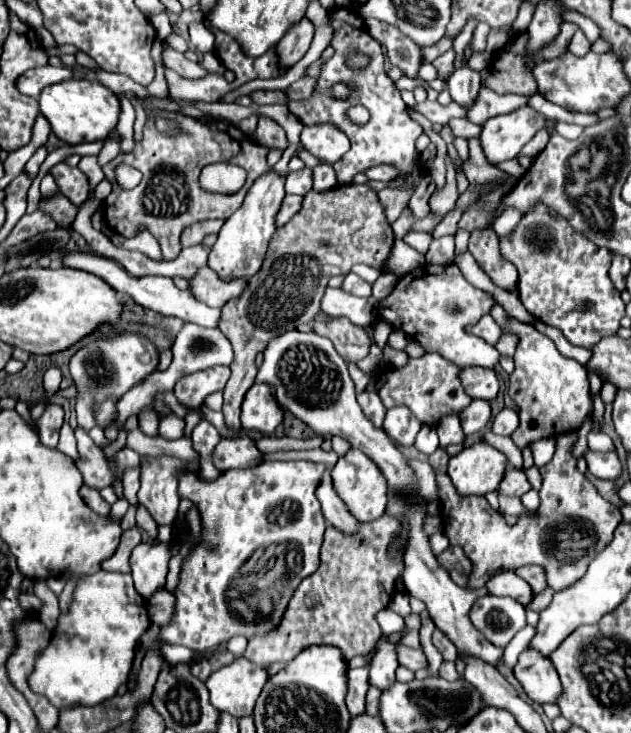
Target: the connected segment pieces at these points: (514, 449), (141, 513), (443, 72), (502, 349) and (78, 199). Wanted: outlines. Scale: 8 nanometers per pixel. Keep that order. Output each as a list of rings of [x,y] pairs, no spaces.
[[[488,432],[485,434],[484,438],[488,444],[504,453],[510,464],[512,463],[514,465],[514,462],[519,462],[519,454],[522,454],[522,451],[513,443],[510,437]]]
[[[137,507],[137,527],[145,529],[153,539],[157,537],[157,523],[153,523],[153,517],[149,515],[149,511],[145,511],[145,507]]]
[[[449,49],[447,53],[443,53],[437,61],[433,61],[433,65],[435,65],[437,71],[439,71],[439,79],[447,79],[447,77],[451,75],[451,71],[453,71],[453,61],[455,61],[455,51],[453,51],[453,49]]]
[[[501,331],[501,337],[495,345],[495,349],[501,353],[501,355],[513,355],[515,349],[517,349],[517,343],[519,343],[519,337],[513,333],[513,331]]]
[[[57,163],[53,169],[51,169],[59,189],[63,191],[63,195],[67,199],[71,199],[71,203],[75,205],[81,205],[85,203],[85,199],[89,197],[89,179],[85,173],[81,173],[79,169],[73,169],[65,163]]]

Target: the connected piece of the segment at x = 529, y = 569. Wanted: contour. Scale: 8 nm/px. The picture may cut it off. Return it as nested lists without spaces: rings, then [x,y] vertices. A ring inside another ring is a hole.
[[[527,565],[517,569],[515,573],[519,573],[519,577],[523,577],[531,587],[533,593],[541,593],[547,587],[547,579],[545,579],[545,569],[539,565]]]

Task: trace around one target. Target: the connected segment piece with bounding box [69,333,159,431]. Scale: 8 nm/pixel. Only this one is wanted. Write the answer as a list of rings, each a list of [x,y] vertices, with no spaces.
[[[121,333],[111,339],[91,341],[81,351],[77,351],[71,357],[69,369],[71,369],[71,377],[77,385],[75,411],[77,411],[79,427],[83,427],[85,431],[91,431],[95,427],[95,419],[91,413],[93,403],[109,399],[109,397],[121,397],[133,385],[137,385],[143,377],[153,373],[157,363],[159,363],[159,355],[157,355],[157,349],[153,347],[153,343],[149,343],[143,335],[135,335],[135,333]]]

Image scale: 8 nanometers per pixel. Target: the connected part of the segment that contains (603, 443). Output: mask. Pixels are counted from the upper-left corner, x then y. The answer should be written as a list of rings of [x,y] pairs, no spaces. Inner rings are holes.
[[[593,431],[593,433],[589,433],[589,449],[597,451],[597,453],[609,453],[609,451],[615,451],[615,445],[607,433]]]

